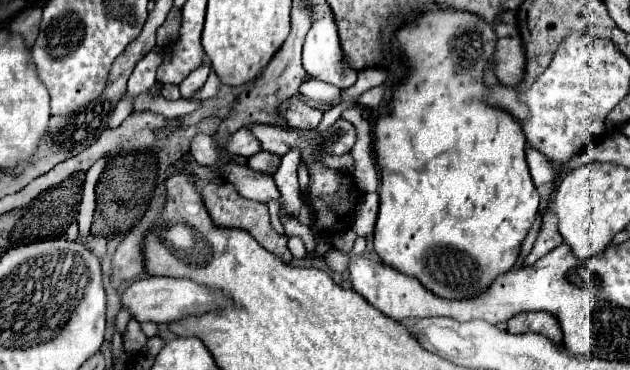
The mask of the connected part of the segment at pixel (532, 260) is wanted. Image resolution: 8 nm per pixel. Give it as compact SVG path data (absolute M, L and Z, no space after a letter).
M546 208L544 218L542 218L540 234L534 242L532 252L524 258L524 266L534 266L542 256L546 256L550 250L554 250L560 244L562 244L562 236L558 234L558 228L554 226L554 214L552 214L550 208Z

